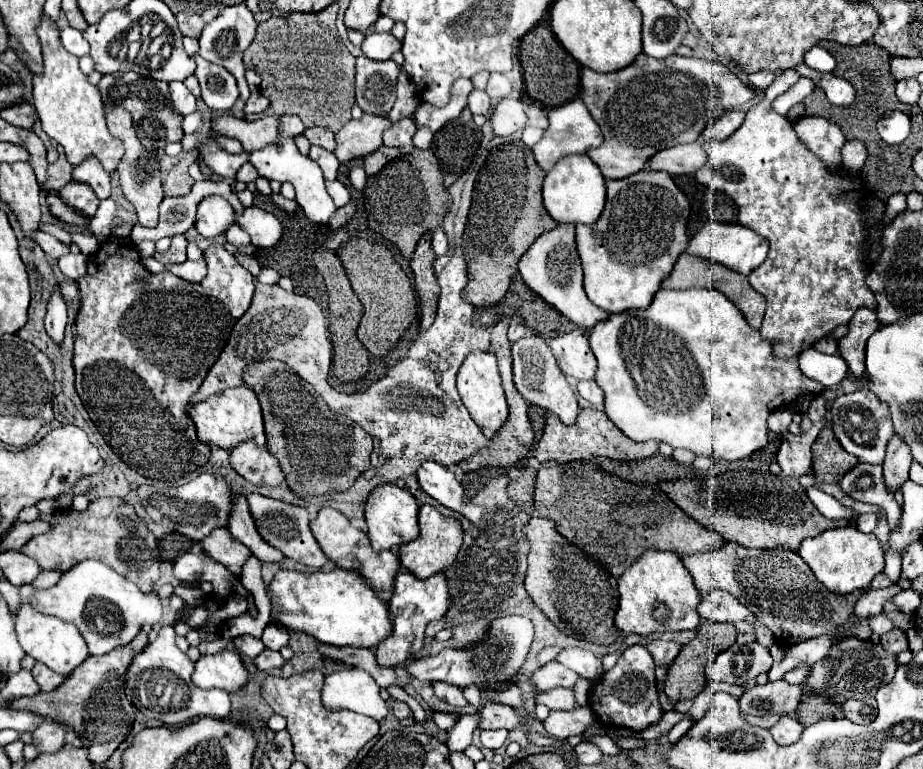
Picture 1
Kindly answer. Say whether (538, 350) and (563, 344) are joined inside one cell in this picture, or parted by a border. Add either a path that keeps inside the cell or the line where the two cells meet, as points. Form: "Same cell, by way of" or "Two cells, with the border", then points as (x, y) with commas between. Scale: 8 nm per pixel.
Two cells, with the border (548, 339), (548, 344), (552, 348), (552, 353), (556, 358), (557, 366), (560, 366), (560, 369), (565, 373), (565, 376), (567, 377)

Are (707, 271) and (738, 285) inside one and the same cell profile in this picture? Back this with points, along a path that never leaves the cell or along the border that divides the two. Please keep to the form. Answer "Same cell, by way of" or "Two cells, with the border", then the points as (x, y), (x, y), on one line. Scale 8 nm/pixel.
Same cell, by way of (723, 272)

